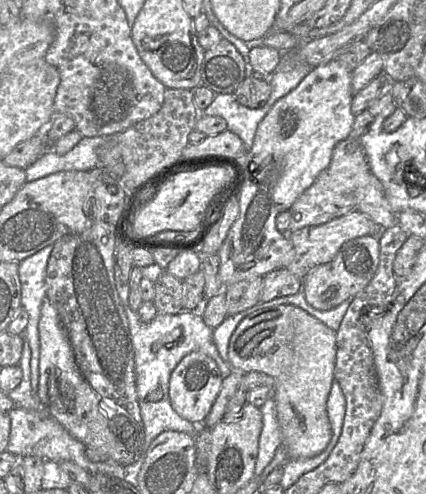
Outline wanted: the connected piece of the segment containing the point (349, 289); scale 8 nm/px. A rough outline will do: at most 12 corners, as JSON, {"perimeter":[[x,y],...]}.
{"perimeter":[[367,235],[313,268],[302,291],[328,311],[354,298],[379,265],[380,243]]}

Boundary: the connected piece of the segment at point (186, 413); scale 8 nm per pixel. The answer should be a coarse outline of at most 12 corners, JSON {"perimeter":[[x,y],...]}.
{"perimeter":[[187,354],[170,375],[169,398],[201,425],[222,380],[213,359]]}

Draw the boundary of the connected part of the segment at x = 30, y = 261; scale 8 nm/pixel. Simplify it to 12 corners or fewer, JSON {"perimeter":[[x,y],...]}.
{"perimeter":[[53,245],[18,264],[24,330],[31,350],[32,397],[38,397],[38,323]]}

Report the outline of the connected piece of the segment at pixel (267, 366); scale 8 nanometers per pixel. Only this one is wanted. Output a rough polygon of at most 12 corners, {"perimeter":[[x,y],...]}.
{"perimeter":[[293,305],[251,313],[233,370],[275,380],[288,458],[331,440],[336,332]]}

